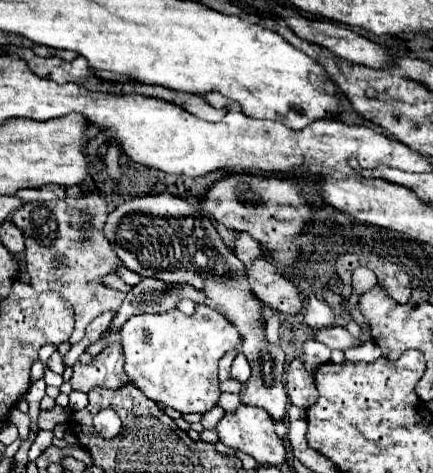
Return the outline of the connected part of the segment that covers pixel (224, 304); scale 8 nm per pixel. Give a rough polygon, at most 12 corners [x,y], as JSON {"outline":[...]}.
{"outline":[[168,192],[108,214],[128,270],[190,284],[242,334],[248,406],[284,422],[284,350],[208,214]]}

